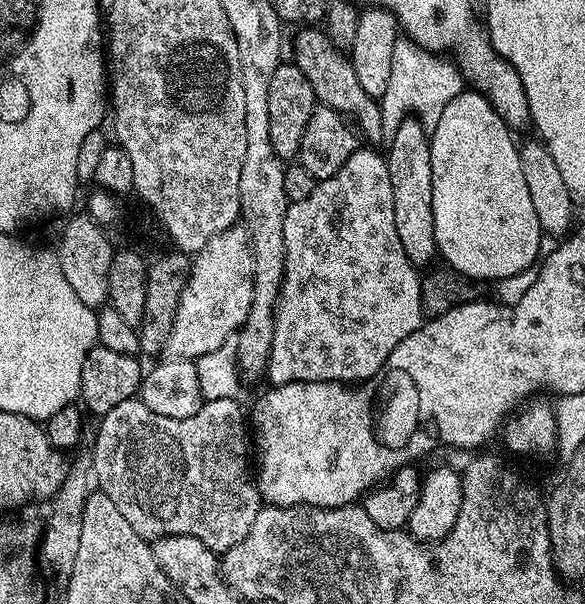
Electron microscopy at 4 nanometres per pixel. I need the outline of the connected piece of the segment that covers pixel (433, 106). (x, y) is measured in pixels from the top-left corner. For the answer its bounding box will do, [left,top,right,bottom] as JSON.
[378,37,458,133]

